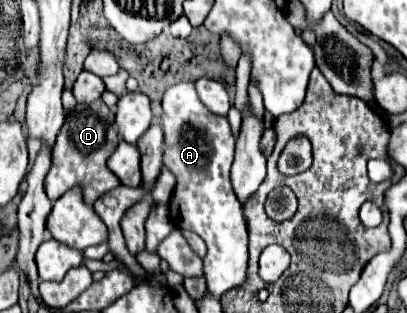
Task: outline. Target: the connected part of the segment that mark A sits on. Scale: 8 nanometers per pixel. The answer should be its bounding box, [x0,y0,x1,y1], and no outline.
[161,82,249,296]

